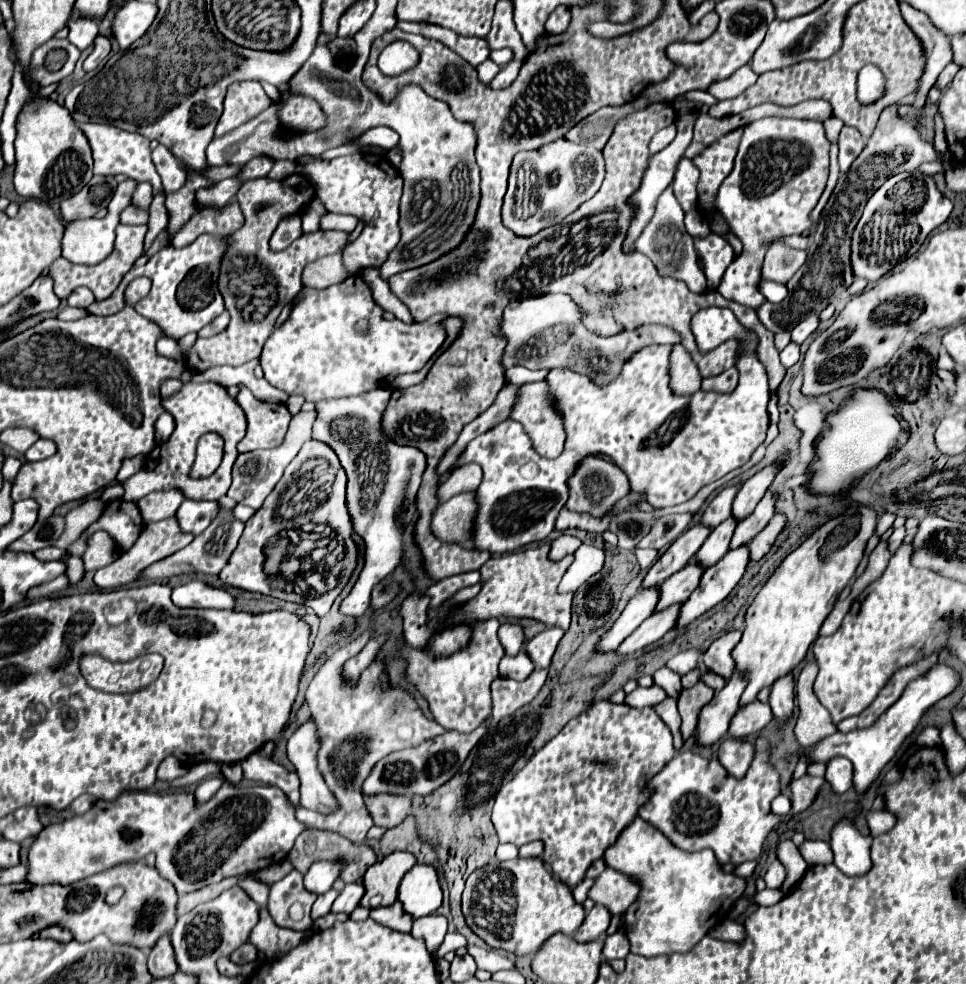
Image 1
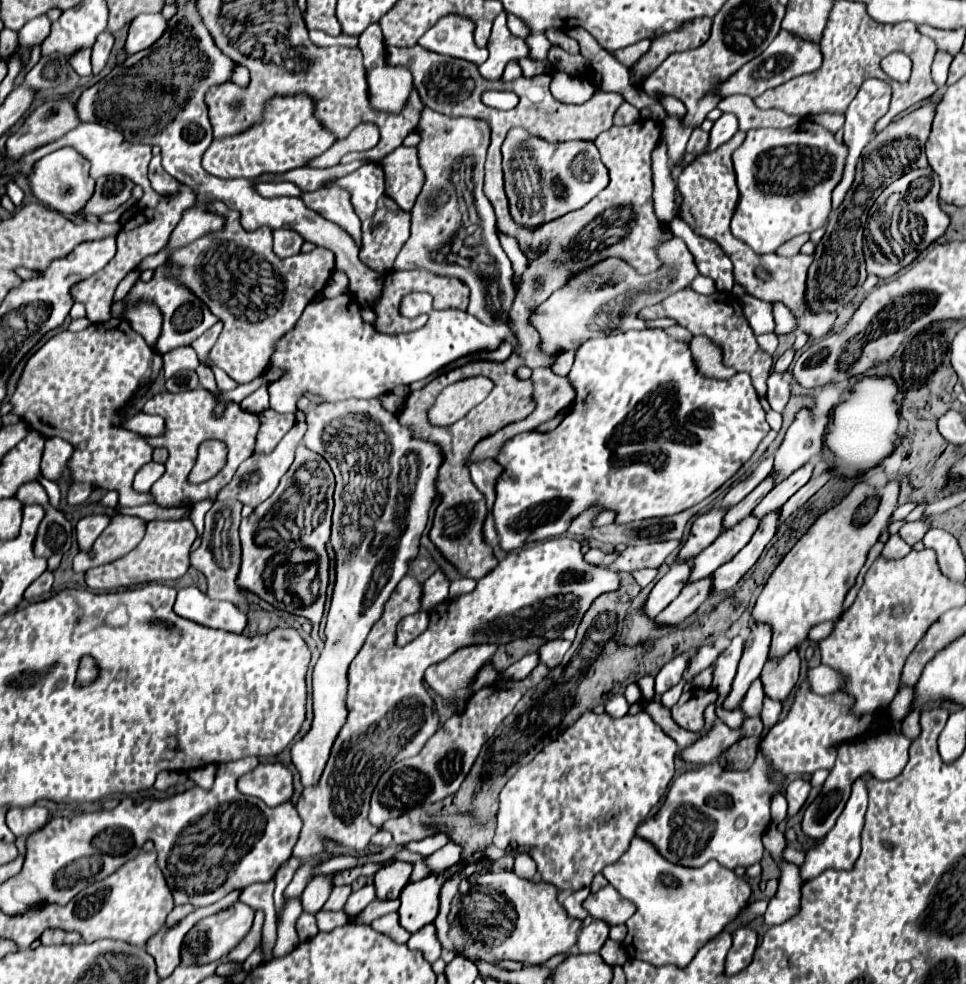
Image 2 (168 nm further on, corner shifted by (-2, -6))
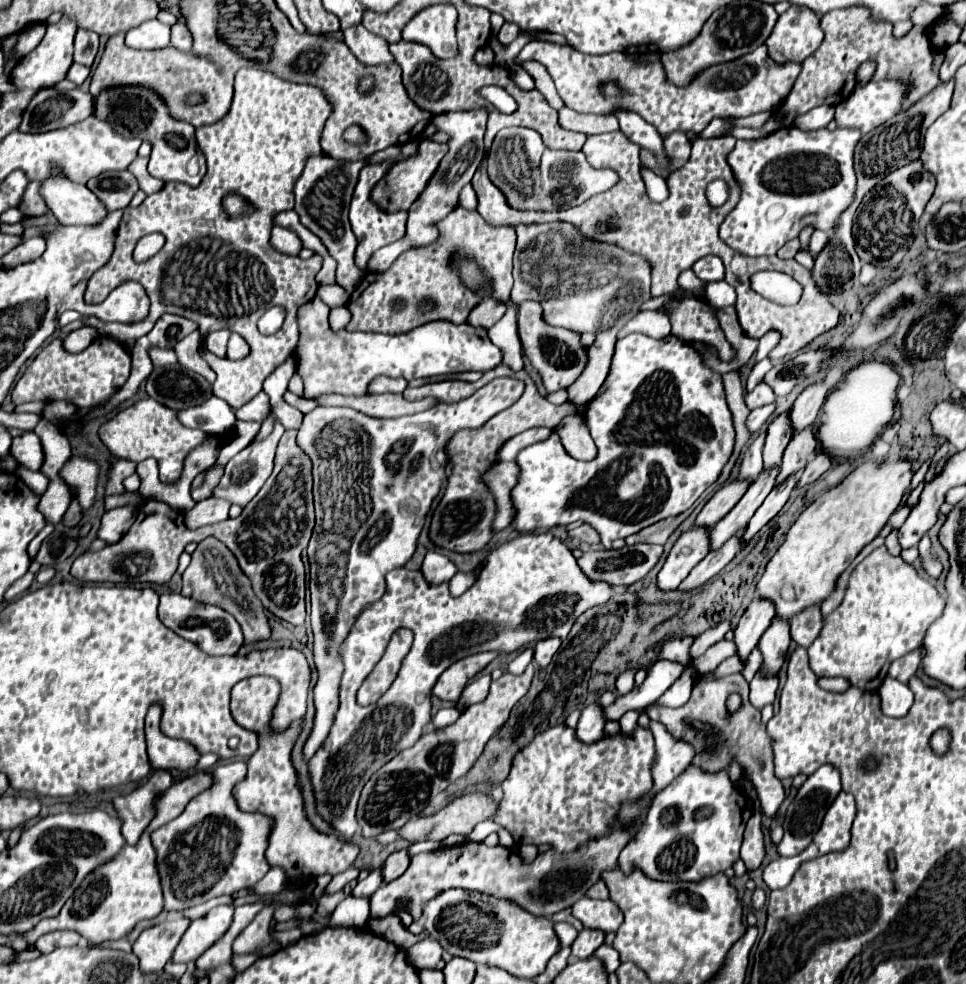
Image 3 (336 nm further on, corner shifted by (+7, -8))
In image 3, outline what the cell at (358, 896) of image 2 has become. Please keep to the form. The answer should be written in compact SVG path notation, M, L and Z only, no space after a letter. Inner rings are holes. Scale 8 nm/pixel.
M382 866L370 870L370 874L364 880L358 880L356 888L352 890L352 896L372 896L382 886Z

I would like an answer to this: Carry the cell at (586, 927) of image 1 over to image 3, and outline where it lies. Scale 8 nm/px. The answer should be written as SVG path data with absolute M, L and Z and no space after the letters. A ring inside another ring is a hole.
M584 928L572 944L572 958L576 958L576 960L590 958L602 944L604 944L604 932L602 930Z

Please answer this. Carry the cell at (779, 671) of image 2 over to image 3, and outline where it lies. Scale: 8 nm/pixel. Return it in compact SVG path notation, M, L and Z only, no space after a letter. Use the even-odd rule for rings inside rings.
M776 616L772 620L770 628L762 634L758 646L760 646L762 656L764 656L762 668L768 674L776 674L782 668L784 656L786 656L788 646L790 646L790 624Z

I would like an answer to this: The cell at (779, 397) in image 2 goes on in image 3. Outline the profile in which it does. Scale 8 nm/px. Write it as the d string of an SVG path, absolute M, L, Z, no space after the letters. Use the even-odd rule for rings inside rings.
M768 404L768 406L762 406L758 410L752 410L750 416L746 418L746 428L750 434L758 434L760 428L768 422L768 418L772 416L774 412L774 404Z

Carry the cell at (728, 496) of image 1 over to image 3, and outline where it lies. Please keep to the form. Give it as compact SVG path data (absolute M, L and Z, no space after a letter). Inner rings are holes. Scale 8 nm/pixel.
M762 430L748 446L748 450L744 452L742 458L742 466L740 466L740 476L738 478L752 478L758 476L758 472L762 470L762 446L764 446L764 438L766 438L766 430Z

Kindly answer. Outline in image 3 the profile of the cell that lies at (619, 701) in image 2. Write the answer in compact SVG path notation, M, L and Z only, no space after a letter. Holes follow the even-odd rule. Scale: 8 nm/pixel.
M598 702L590 704L582 710L582 716L576 726L576 738L584 744L594 744L604 736L604 720L602 720L602 706Z

